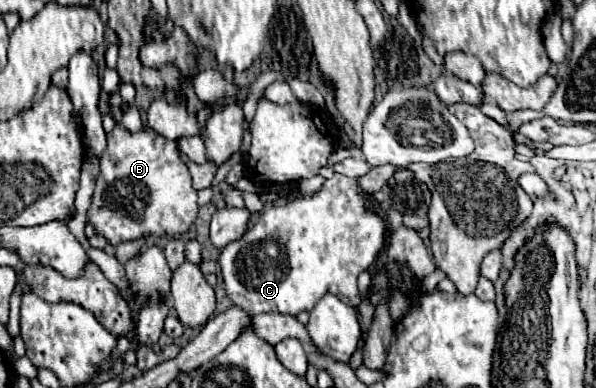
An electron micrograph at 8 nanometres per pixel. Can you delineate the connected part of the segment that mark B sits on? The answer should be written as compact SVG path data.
M116 125L108 133L108 147L98 157L100 175L96 179L92 205L86 213L86 223L90 223L96 235L102 235L110 245L120 245L126 241L136 241L142 237L178 237L184 235L198 217L198 191L192 187L190 171L180 157L178 145L172 139L162 137L154 129L146 127L138 133L128 131L124 125Z

